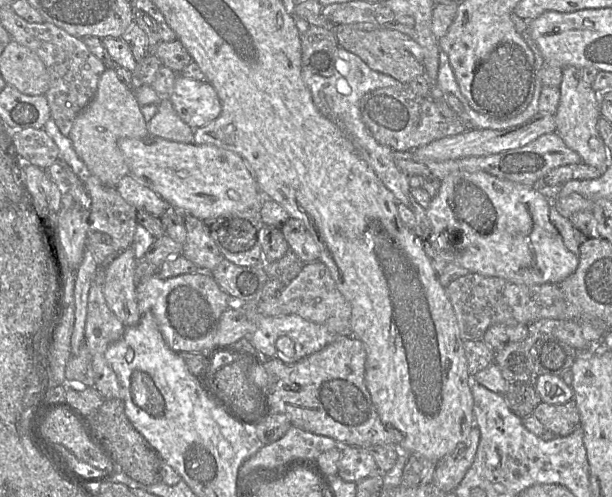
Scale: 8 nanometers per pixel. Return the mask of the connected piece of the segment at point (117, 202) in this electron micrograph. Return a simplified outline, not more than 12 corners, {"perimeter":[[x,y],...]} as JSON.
{"perimeter":[[86,174],[89,230],[130,248],[137,209],[117,190]]}

